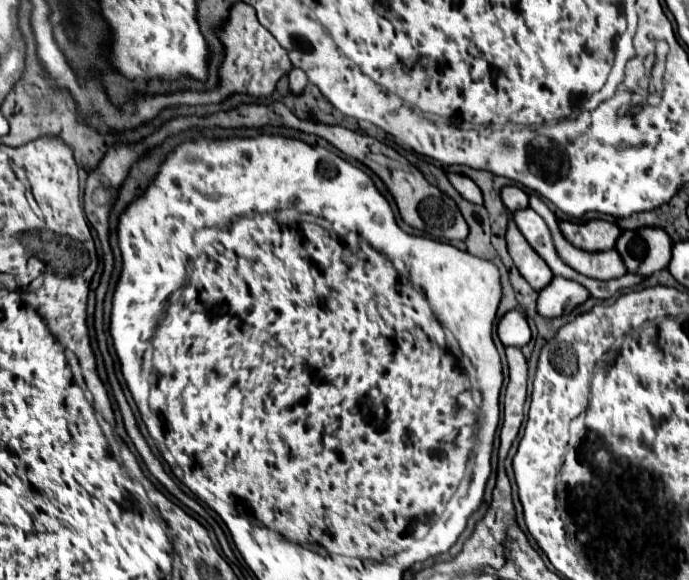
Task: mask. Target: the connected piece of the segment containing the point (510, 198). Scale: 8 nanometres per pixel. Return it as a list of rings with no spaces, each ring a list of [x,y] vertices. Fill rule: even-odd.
[[[503,187],[501,189],[501,199],[503,199],[503,205],[509,211],[519,211],[519,209],[527,209],[529,207],[527,193],[521,191],[519,187]]]

